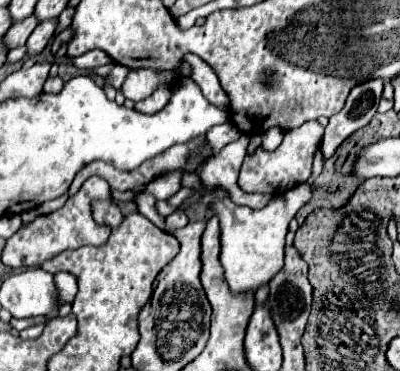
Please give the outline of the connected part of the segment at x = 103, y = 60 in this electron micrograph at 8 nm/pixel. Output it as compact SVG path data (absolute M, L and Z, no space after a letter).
M95 49L77 58L71 59L71 63L82 69L93 69L112 62L112 59L102 50Z

